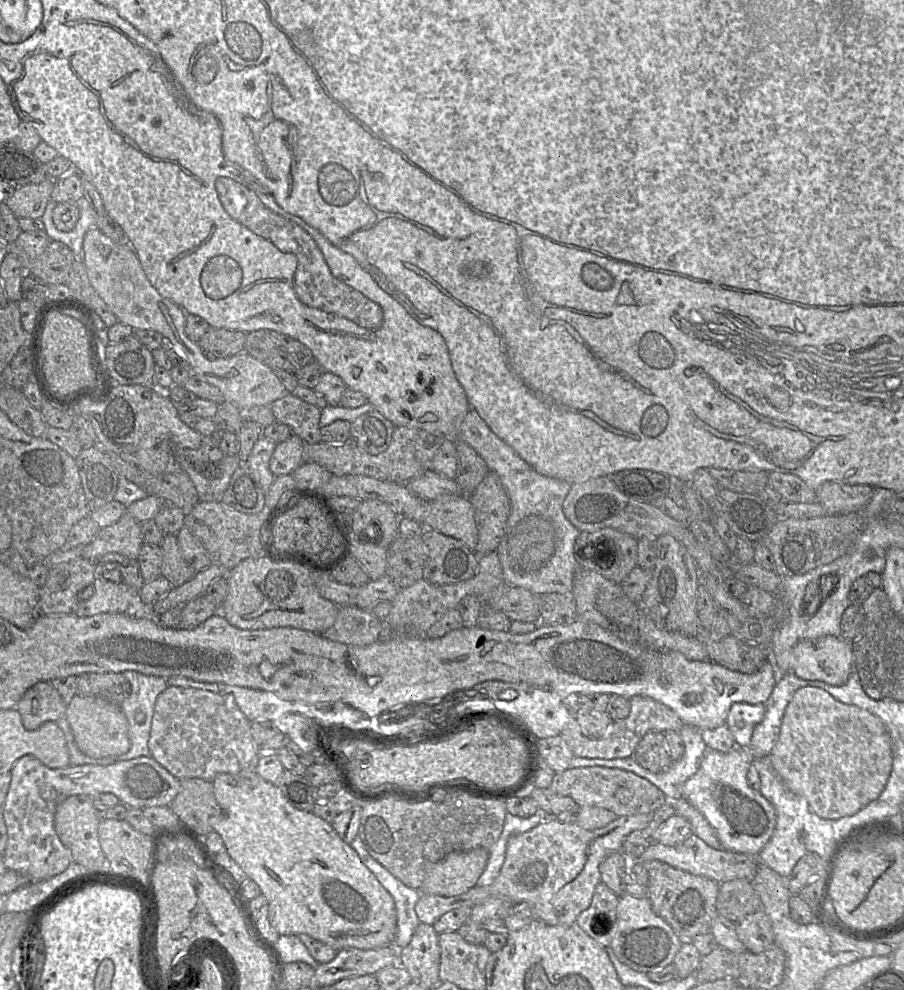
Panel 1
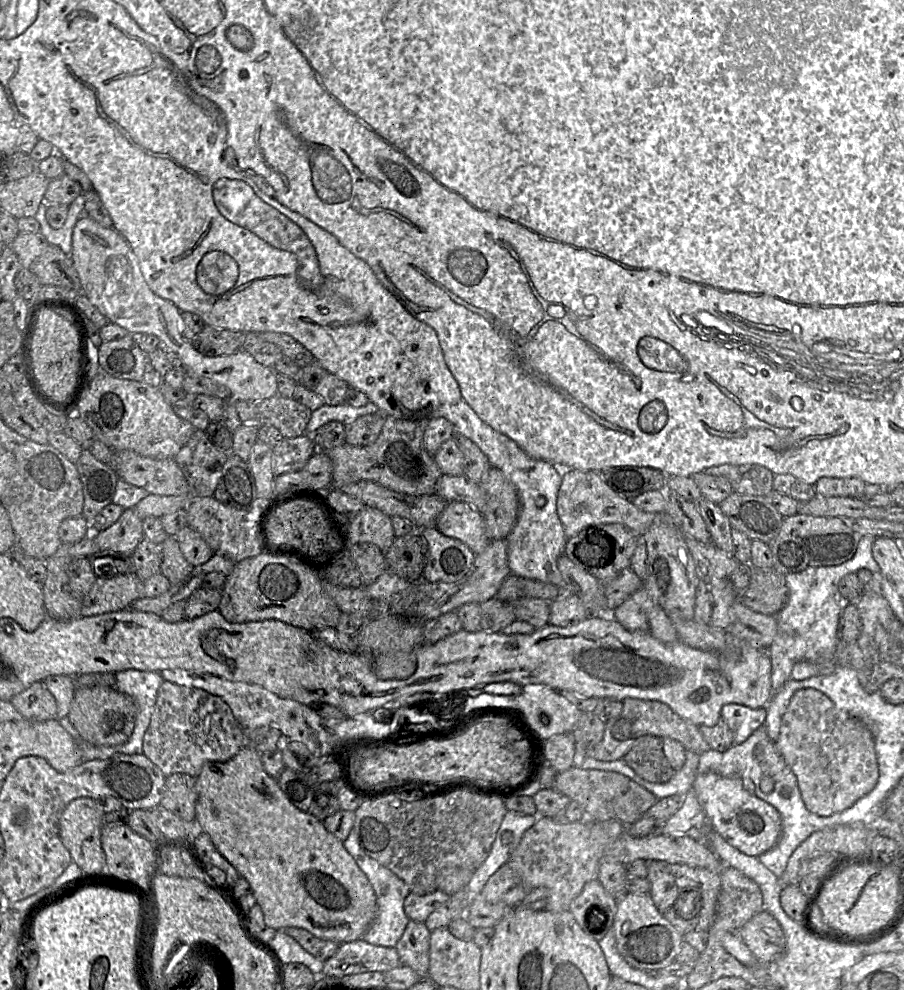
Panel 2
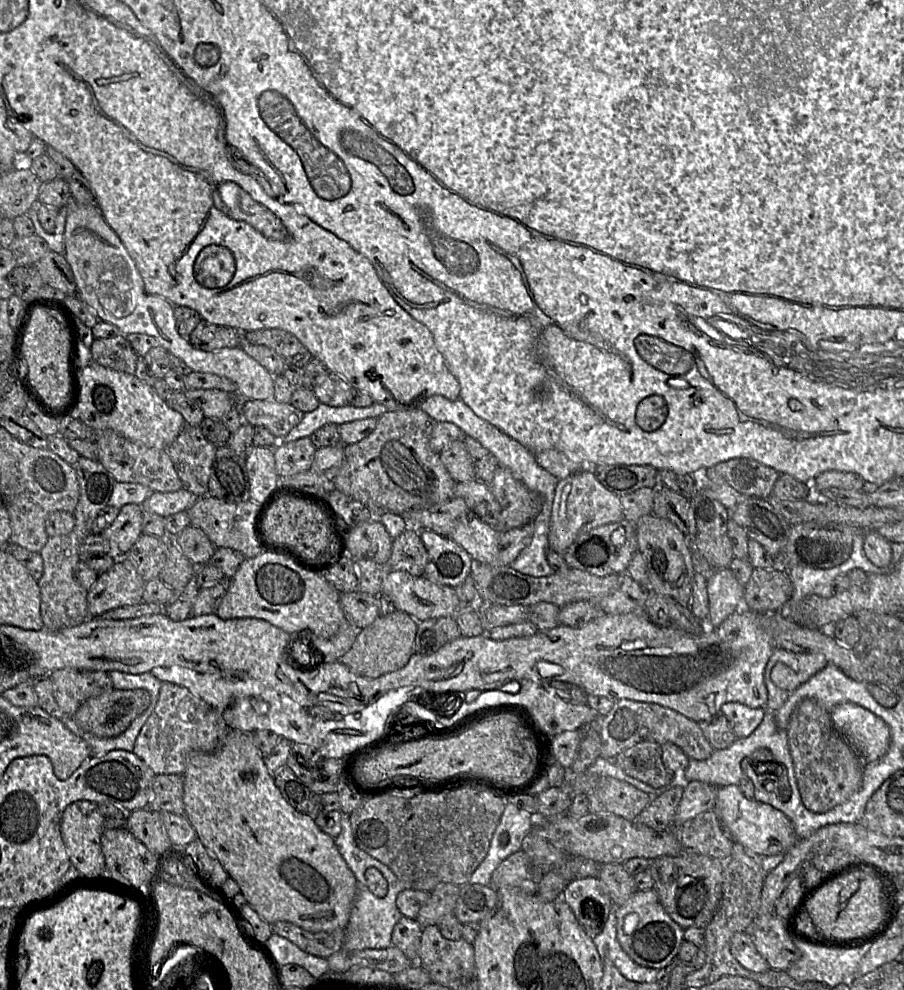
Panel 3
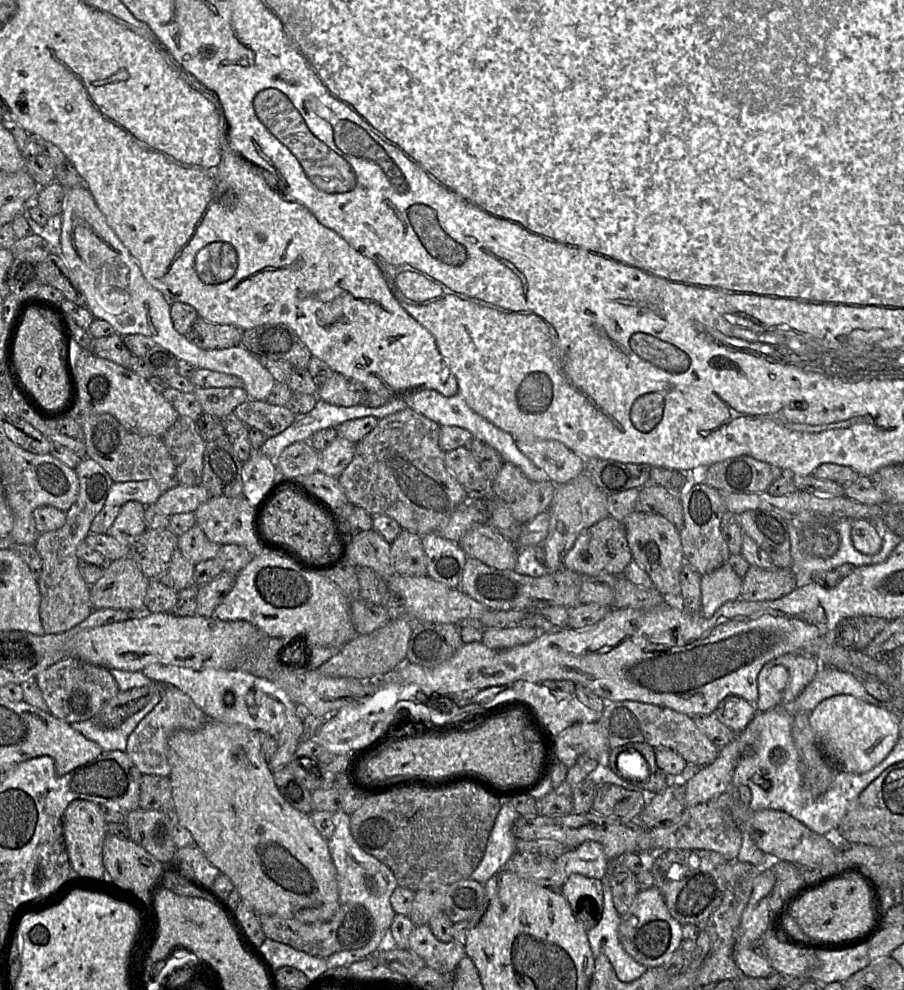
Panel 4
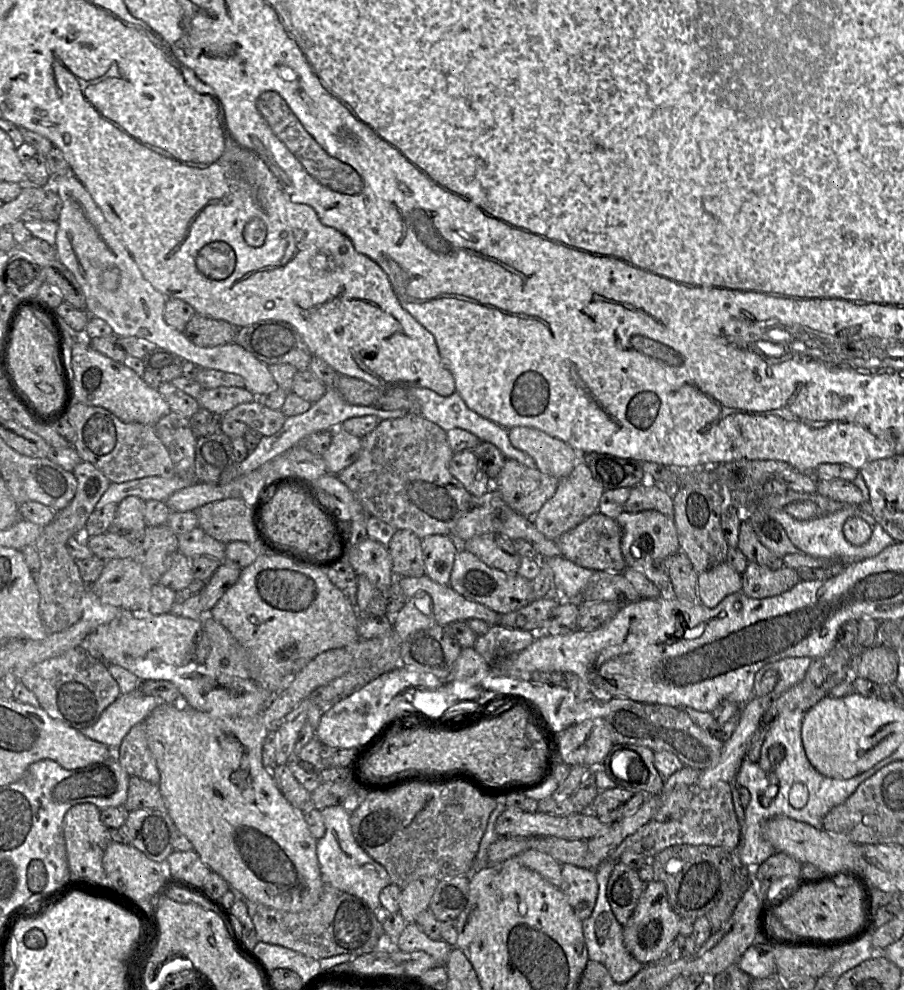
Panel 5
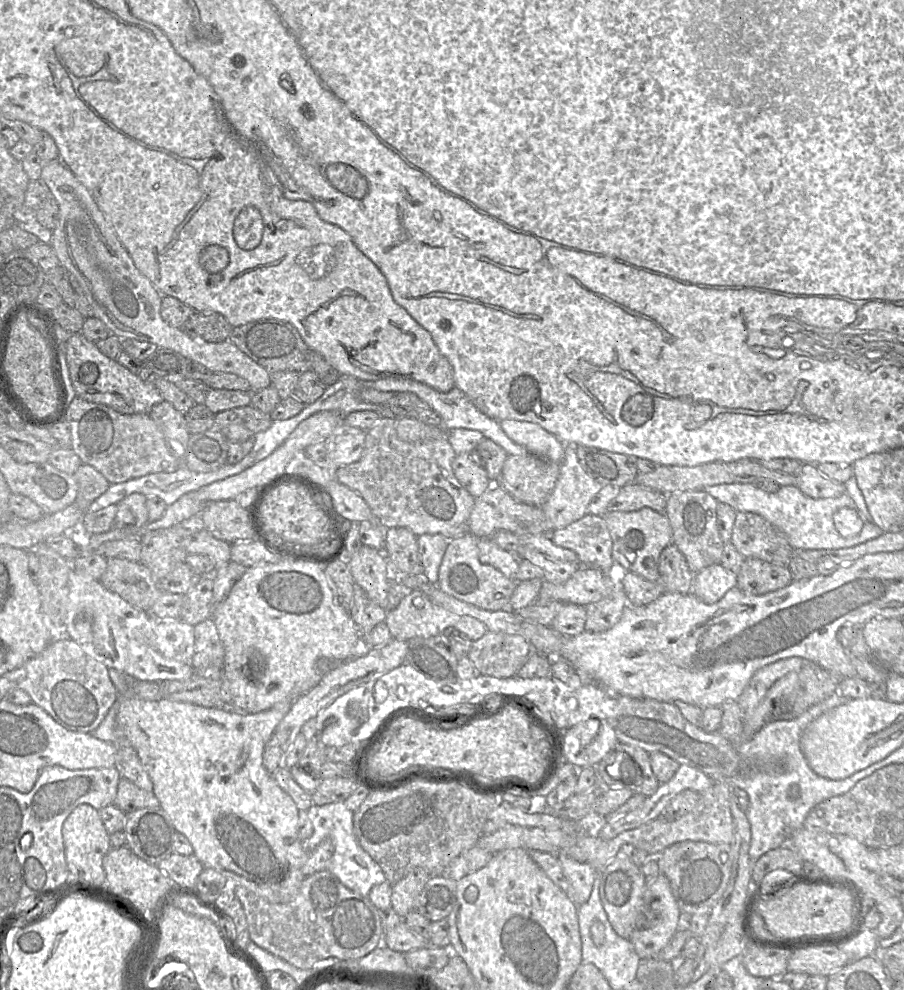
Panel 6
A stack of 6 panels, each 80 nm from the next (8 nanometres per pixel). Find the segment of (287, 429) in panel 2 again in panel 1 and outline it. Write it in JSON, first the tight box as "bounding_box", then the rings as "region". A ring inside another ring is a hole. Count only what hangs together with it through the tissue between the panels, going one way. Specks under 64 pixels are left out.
{"bounding_box":[270,394,322,444],"region":[[[287,394],[275,400],[270,407],[275,417],[275,423],[289,426],[293,435],[301,438],[305,444],[322,442],[321,409],[293,394]]]}

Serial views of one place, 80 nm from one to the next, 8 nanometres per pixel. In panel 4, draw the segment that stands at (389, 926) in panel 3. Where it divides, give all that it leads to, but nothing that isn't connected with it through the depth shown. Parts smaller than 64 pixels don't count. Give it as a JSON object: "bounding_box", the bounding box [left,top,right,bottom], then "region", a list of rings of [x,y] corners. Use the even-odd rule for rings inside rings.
{"bounding_box":[326,810,399,969],"region":[[[342,810],[334,812],[333,822],[335,831],[328,840],[328,848],[336,869],[340,905],[363,906],[372,918],[374,932],[364,947],[337,952],[326,958],[328,969],[340,966],[348,967],[350,964],[364,959],[379,948],[382,948],[389,941],[389,929],[396,915],[391,906],[390,897],[396,887],[399,886],[389,867],[366,853],[356,843],[350,830],[350,815]]]}

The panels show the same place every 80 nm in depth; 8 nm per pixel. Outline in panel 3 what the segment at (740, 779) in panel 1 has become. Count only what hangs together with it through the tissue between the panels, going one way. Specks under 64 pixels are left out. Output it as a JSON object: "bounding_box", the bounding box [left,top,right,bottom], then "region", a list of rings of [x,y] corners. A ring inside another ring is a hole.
{"bounding_box":[713,785,799,856],"region":[[[738,785],[717,787],[713,810],[733,841],[751,853],[765,856],[785,854],[799,841],[790,819],[783,812],[770,804],[746,798]]]}

